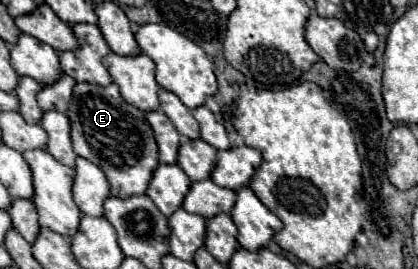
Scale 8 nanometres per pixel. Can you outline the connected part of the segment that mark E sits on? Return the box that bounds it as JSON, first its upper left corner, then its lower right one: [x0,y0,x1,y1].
[67,84,159,198]

